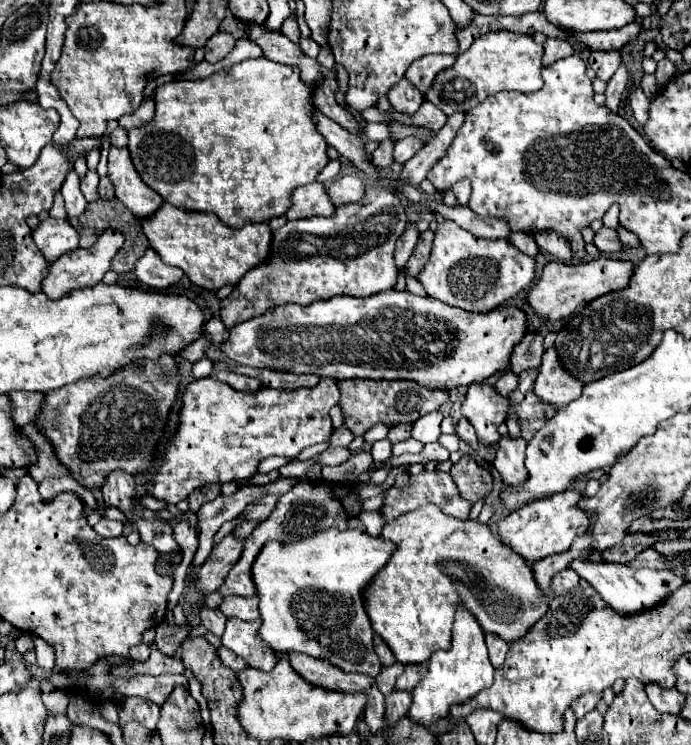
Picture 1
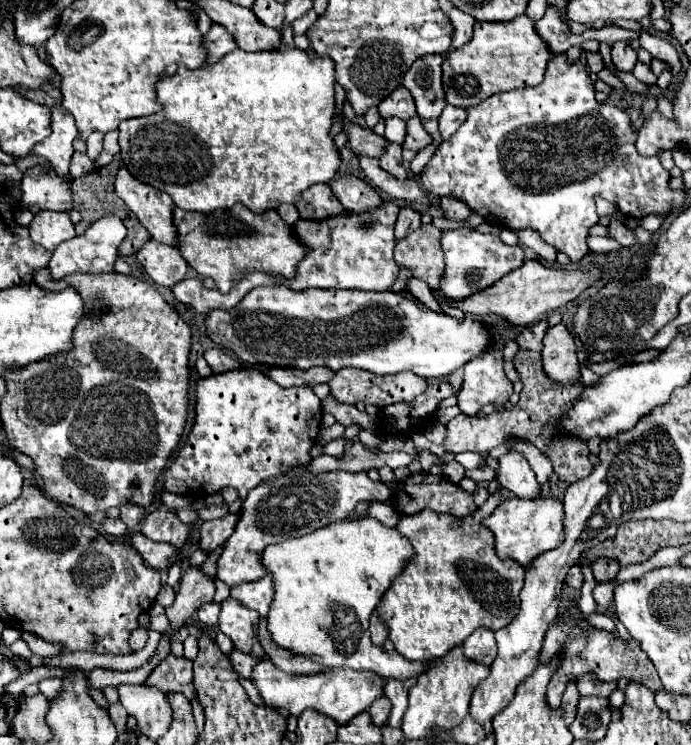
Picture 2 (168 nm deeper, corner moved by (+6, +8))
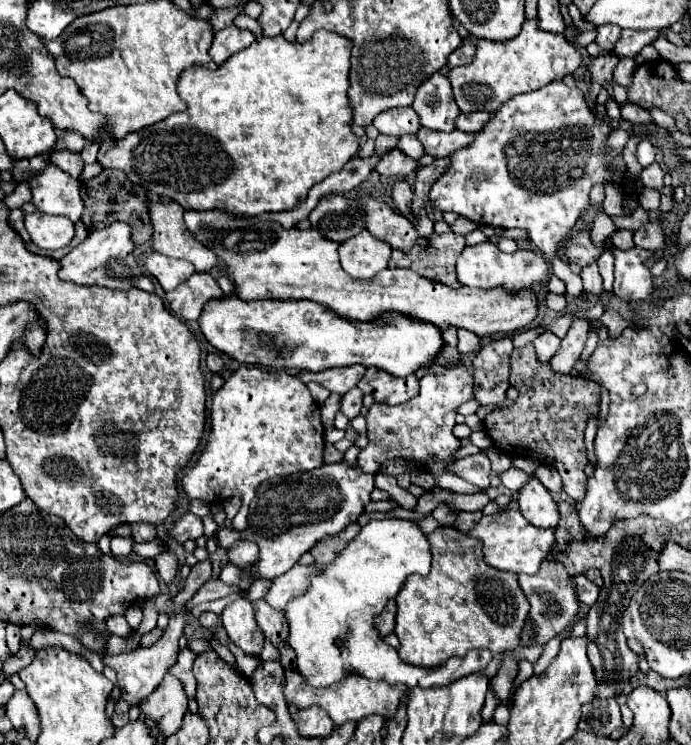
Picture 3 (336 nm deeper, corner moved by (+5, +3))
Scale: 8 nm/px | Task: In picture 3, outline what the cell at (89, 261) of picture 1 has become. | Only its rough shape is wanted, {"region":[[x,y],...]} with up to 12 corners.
{"region":[[131,227],[89,233],[59,261],[77,285],[127,291],[141,269]]}

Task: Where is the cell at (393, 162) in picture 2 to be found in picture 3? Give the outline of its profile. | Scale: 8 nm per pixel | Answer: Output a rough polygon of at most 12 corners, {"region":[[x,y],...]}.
{"region":[[405,179],[393,183],[393,201],[403,215],[409,215],[411,185]]}

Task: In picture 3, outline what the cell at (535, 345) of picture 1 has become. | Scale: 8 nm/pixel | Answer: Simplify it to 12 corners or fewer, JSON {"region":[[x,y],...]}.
{"region":[[543,331],[533,347],[537,357],[547,363],[559,349],[559,337]]}

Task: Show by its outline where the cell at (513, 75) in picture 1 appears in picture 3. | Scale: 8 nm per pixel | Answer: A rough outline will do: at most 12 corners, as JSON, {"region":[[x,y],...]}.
{"region":[[527,19],[449,71],[463,113],[563,79],[583,57]]}

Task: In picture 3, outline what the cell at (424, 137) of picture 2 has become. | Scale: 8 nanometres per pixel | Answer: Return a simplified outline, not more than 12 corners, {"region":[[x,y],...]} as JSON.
{"region":[[417,131],[427,155],[441,159],[469,145],[473,133]]}

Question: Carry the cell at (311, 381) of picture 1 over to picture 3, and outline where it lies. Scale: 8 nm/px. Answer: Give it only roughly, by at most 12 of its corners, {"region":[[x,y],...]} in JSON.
{"region":[[363,365],[301,371],[303,383],[319,383],[331,393],[345,395],[363,377]]}

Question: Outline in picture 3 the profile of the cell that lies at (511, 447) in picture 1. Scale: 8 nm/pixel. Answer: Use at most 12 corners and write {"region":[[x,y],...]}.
{"region":[[535,475],[519,489],[517,505],[537,527],[555,527],[559,511]]}

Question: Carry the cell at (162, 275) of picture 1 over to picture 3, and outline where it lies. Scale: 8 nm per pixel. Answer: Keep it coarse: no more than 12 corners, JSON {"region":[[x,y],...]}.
{"region":[[157,251],[145,267],[163,291],[173,291],[195,273],[189,261]]}

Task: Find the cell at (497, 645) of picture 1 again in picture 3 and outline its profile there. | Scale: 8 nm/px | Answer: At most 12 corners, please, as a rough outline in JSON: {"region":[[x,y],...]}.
{"region":[[371,519],[311,573],[285,619],[315,687],[347,675],[441,687],[493,659],[401,661],[373,619],[413,573],[425,533]]}

